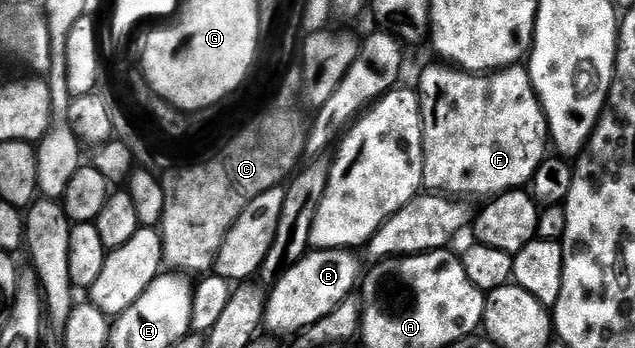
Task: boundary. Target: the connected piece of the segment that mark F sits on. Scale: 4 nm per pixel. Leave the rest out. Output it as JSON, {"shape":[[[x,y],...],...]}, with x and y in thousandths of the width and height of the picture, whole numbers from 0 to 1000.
{"shape":[[[707,184],[688,187],[694,190],[676,190],[665,207],[660,244],[666,368],[665,537],[715,575],[769,575],[802,546],[831,537],[868,420],[861,333],[846,284],[831,198],[816,184],[775,207],[740,207]]]}

